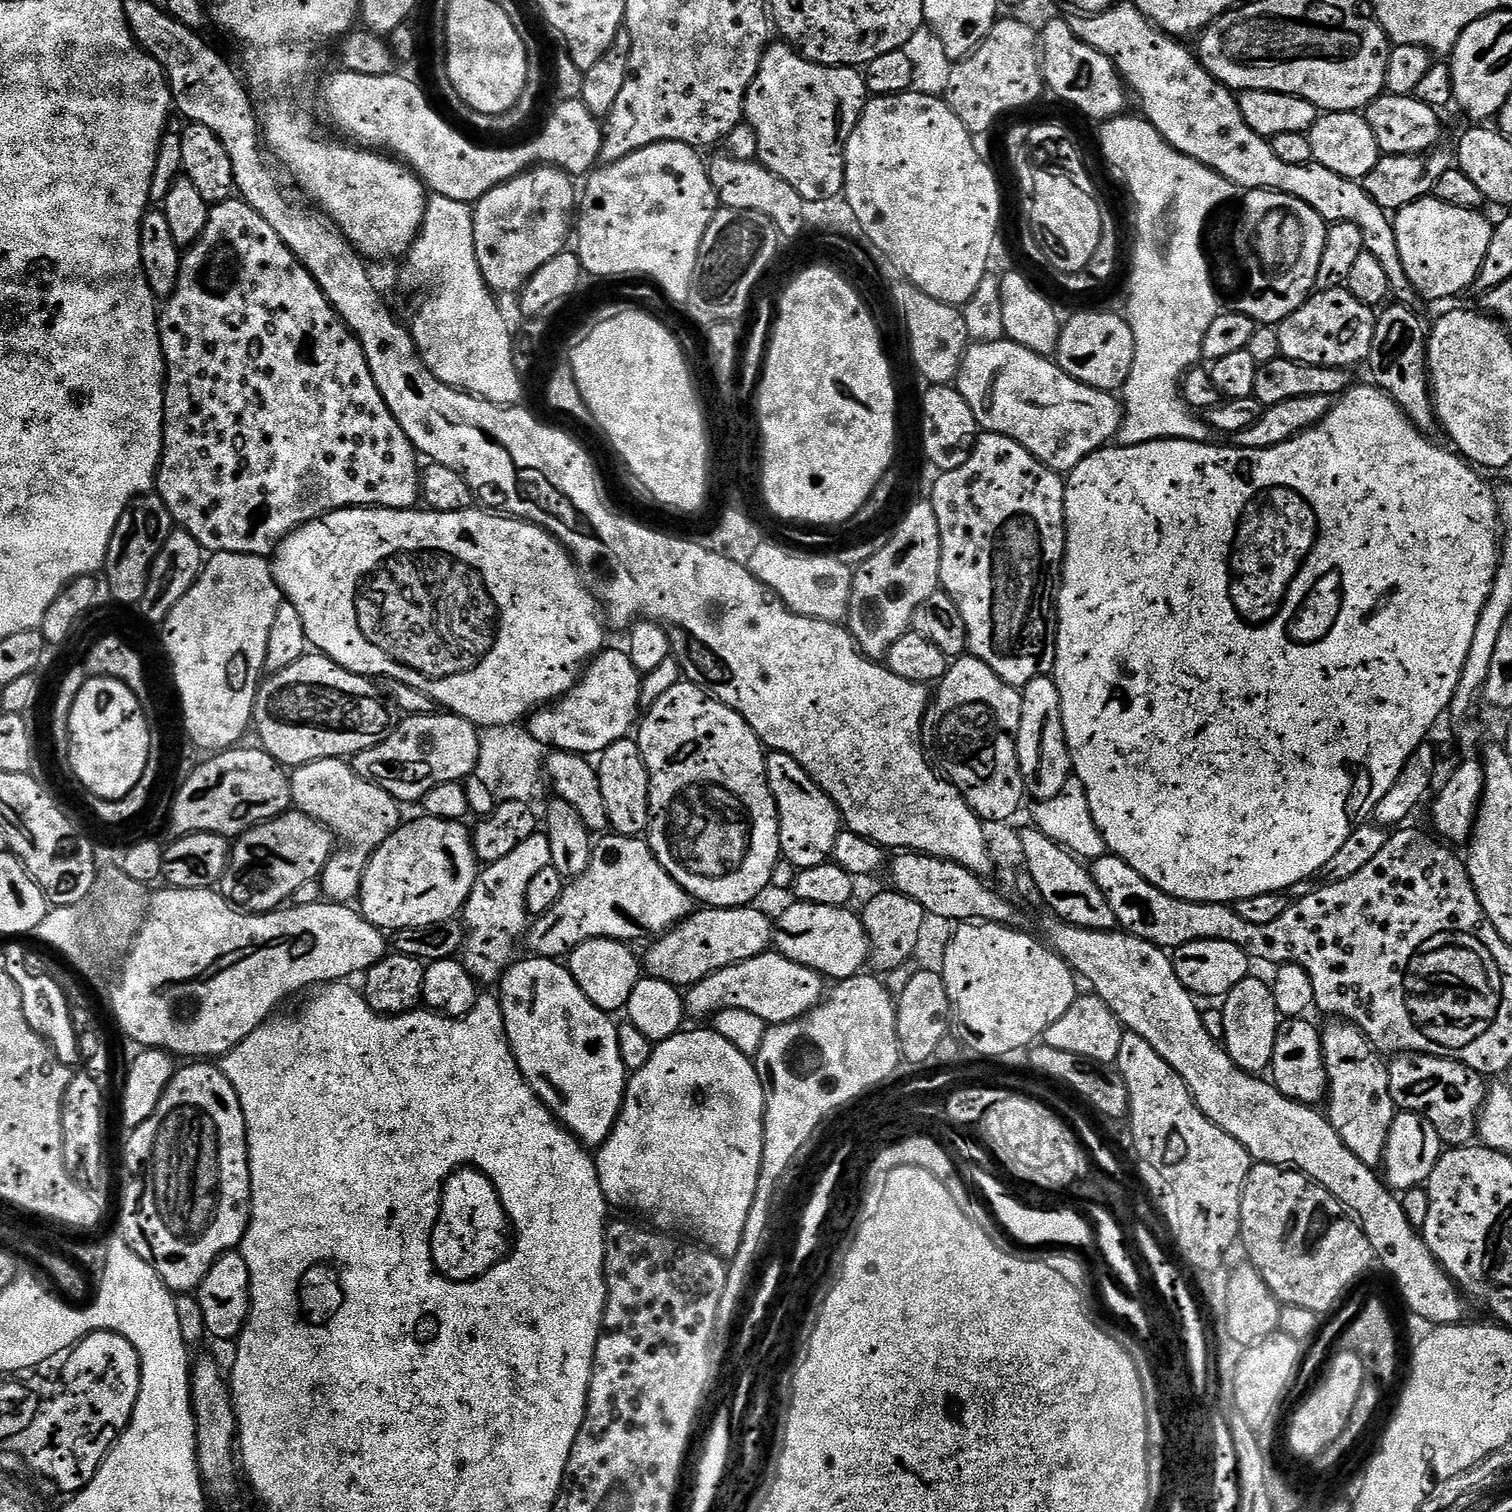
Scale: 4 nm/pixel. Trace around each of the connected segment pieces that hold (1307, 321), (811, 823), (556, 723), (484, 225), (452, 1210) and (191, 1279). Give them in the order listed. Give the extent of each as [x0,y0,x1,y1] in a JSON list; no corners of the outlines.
[[1276,287,1376,370],[767,752,842,870],[527,647,642,757],[474,166,578,293],[432,1168,510,1284],[119,1063,252,1294]]

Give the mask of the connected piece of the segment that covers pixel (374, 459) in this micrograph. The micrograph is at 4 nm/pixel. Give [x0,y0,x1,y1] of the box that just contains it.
[154,198,421,557]

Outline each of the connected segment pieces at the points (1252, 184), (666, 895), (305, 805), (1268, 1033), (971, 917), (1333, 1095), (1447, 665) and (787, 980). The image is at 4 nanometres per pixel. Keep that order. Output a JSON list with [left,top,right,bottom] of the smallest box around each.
[[1068,2,1422,306],[526,834,694,958],[290,758,402,904],[1222,978,1280,1074],[890,850,1020,926],[1320,1018,1397,1169],[1054,382,1502,906],[683,950,826,1025]]

